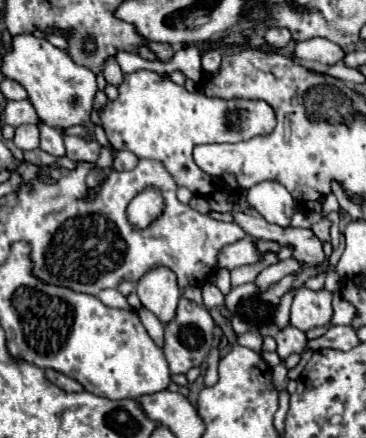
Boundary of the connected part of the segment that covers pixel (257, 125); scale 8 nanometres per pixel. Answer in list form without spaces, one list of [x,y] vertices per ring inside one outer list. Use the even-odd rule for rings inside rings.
[[[148,70],[124,74],[118,86],[120,96],[108,102],[100,120],[114,150],[130,150],[138,158],[152,158],[164,162],[178,186],[186,186],[196,194],[196,184],[190,176],[198,176],[200,170],[192,158],[192,150],[198,144],[234,144],[254,136],[268,136],[276,126],[276,114],[264,100],[222,100],[210,98],[202,92],[186,92],[184,86],[174,84],[168,76],[158,76]],[[226,110],[240,110],[242,130],[230,130],[226,126]]]

